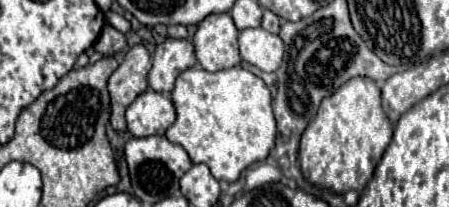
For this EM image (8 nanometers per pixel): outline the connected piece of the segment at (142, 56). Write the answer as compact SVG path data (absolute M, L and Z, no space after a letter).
M133 46L119 68L109 78L111 94L111 126L117 132L125 130L125 110L127 106L147 90L147 72L151 68L149 52L145 46Z

